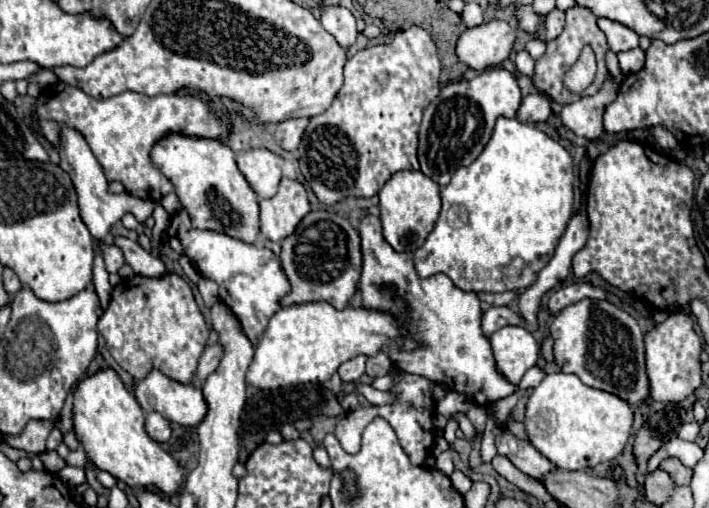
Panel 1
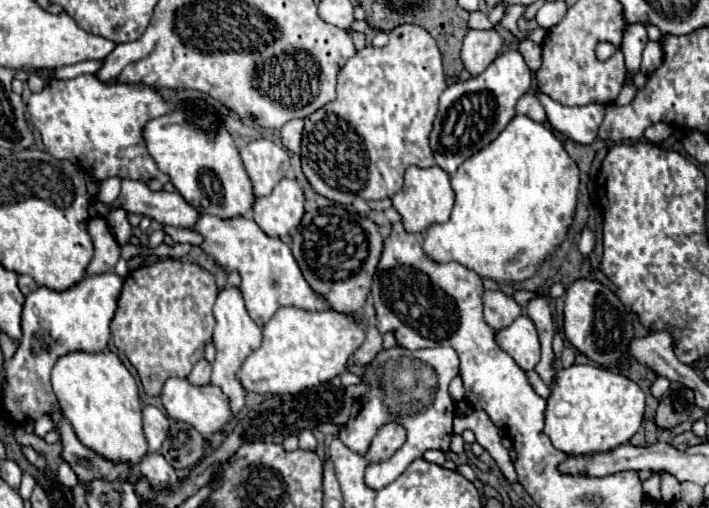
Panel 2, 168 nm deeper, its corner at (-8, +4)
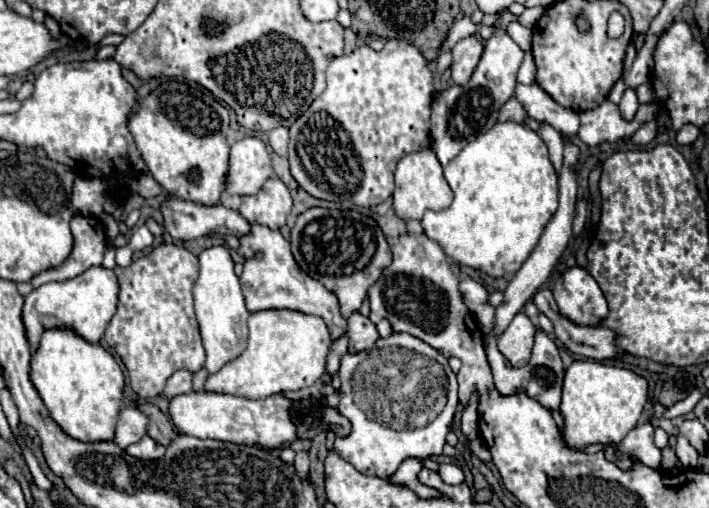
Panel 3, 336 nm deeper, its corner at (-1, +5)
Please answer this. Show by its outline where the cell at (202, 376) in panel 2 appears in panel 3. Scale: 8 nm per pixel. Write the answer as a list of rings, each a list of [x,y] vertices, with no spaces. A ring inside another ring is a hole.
[[[178,370],[176,374],[172,374],[168,378],[164,394],[170,398],[170,396],[176,396],[176,394],[186,394],[186,392],[192,392],[192,372]]]

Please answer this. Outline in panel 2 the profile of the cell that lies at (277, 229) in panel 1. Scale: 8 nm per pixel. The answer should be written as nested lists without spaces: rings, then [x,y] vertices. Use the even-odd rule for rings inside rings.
[[[281,179],[269,197],[255,197],[253,203],[253,221],[267,235],[289,235],[305,213],[303,189],[295,179]]]

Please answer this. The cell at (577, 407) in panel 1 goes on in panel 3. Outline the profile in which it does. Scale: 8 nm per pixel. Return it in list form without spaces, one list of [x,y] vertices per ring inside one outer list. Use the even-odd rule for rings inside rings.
[[[576,360],[564,376],[560,414],[564,418],[562,438],[568,448],[584,448],[590,444],[620,442],[636,424],[644,410],[648,384],[630,370],[606,366],[590,360]]]

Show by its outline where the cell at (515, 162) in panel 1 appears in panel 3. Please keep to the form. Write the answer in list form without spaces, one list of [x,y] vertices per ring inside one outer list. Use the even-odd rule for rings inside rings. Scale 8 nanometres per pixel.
[[[512,120],[496,124],[488,134],[470,142],[446,168],[444,178],[454,192],[454,202],[440,212],[426,212],[424,234],[438,242],[454,264],[476,268],[492,278],[514,276],[522,262],[536,248],[540,234],[558,208],[558,174],[548,158],[544,140],[530,128]]]

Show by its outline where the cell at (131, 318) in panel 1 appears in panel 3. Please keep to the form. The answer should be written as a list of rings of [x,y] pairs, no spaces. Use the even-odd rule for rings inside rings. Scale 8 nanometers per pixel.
[[[160,244],[150,254],[136,258],[128,268],[114,268],[120,294],[118,310],[110,320],[104,340],[128,368],[132,390],[140,400],[152,400],[166,388],[166,380],[176,370],[200,370],[204,348],[194,314],[192,286],[198,278],[198,258],[186,248]]]

